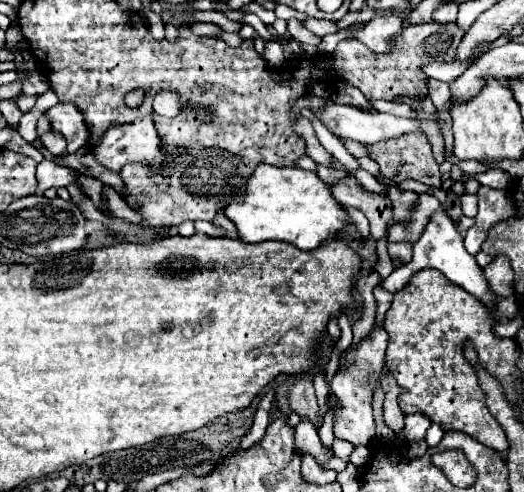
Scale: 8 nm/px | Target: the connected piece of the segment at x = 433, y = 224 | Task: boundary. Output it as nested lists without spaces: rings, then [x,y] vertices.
[[[439,210],[439,212],[435,212],[431,216],[431,220],[429,220],[429,224],[427,224],[427,228],[423,232],[423,236],[415,242],[415,246],[413,246],[413,260],[409,264],[393,270],[391,276],[383,282],[383,288],[389,290],[389,292],[399,292],[401,288],[405,288],[405,284],[409,282],[409,278],[415,272],[423,270],[423,268],[435,268],[435,270],[443,272],[453,284],[461,286],[463,290],[467,290],[469,294],[473,294],[475,298],[479,298],[485,306],[489,306],[493,302],[493,294],[489,292],[489,286],[487,286],[485,276],[483,276],[483,270],[479,268],[479,264],[475,262],[475,258],[467,254],[467,250],[463,246],[461,232],[455,228],[455,224],[451,222],[451,218],[443,210]]]

